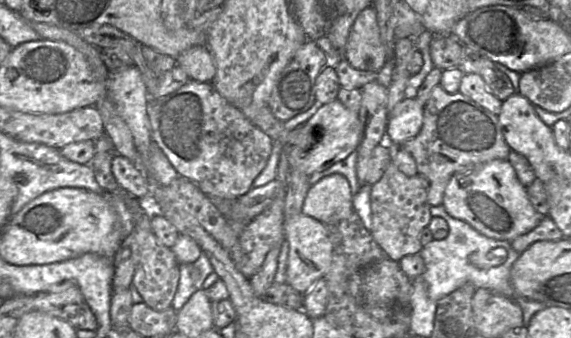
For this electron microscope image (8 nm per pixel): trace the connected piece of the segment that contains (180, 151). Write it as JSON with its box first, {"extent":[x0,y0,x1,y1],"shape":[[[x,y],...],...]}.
{"extent":[148,80,273,199],"shape":[[[189,80],[176,91],[165,95],[160,99],[154,100],[151,104],[149,103],[148,117],[153,143],[161,149],[180,176],[195,183],[209,198],[237,199],[247,193],[252,188],[254,179],[264,169],[271,154],[273,140],[270,136],[253,124],[238,108],[230,104],[223,96],[221,96],[210,82]]]}

